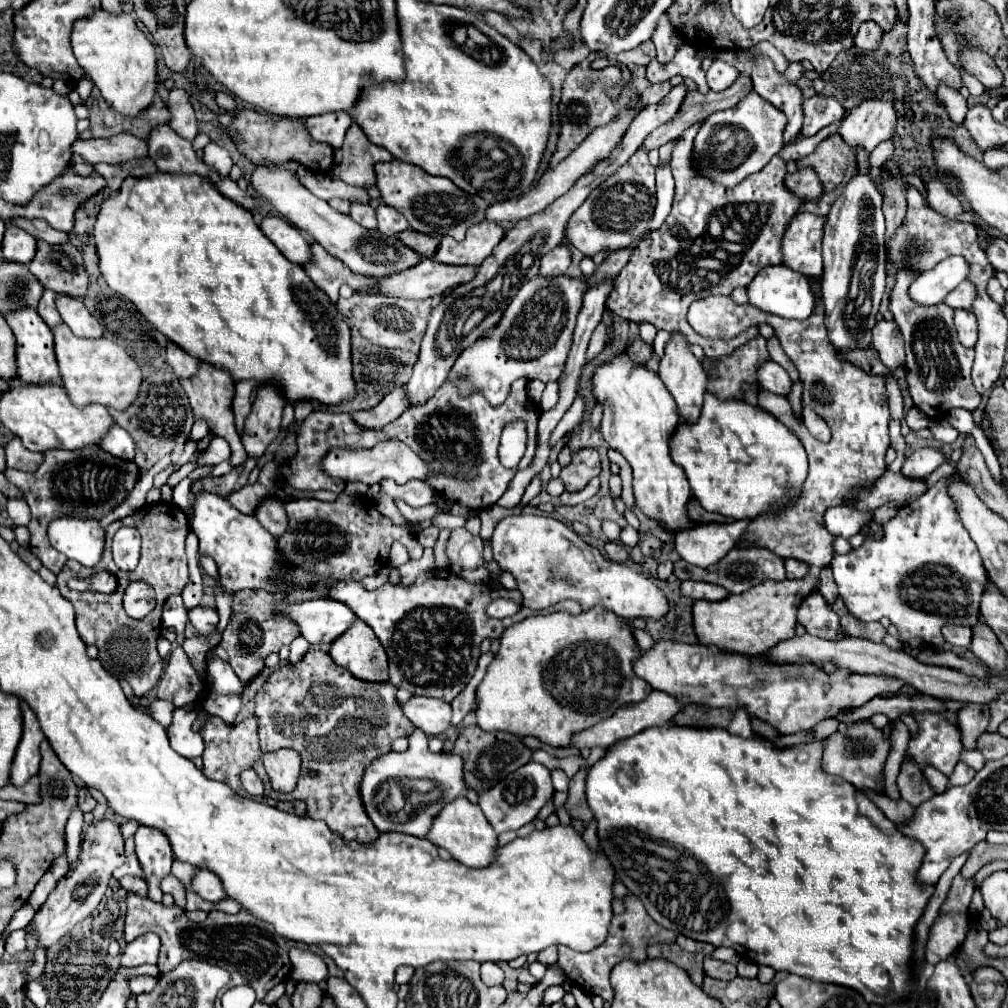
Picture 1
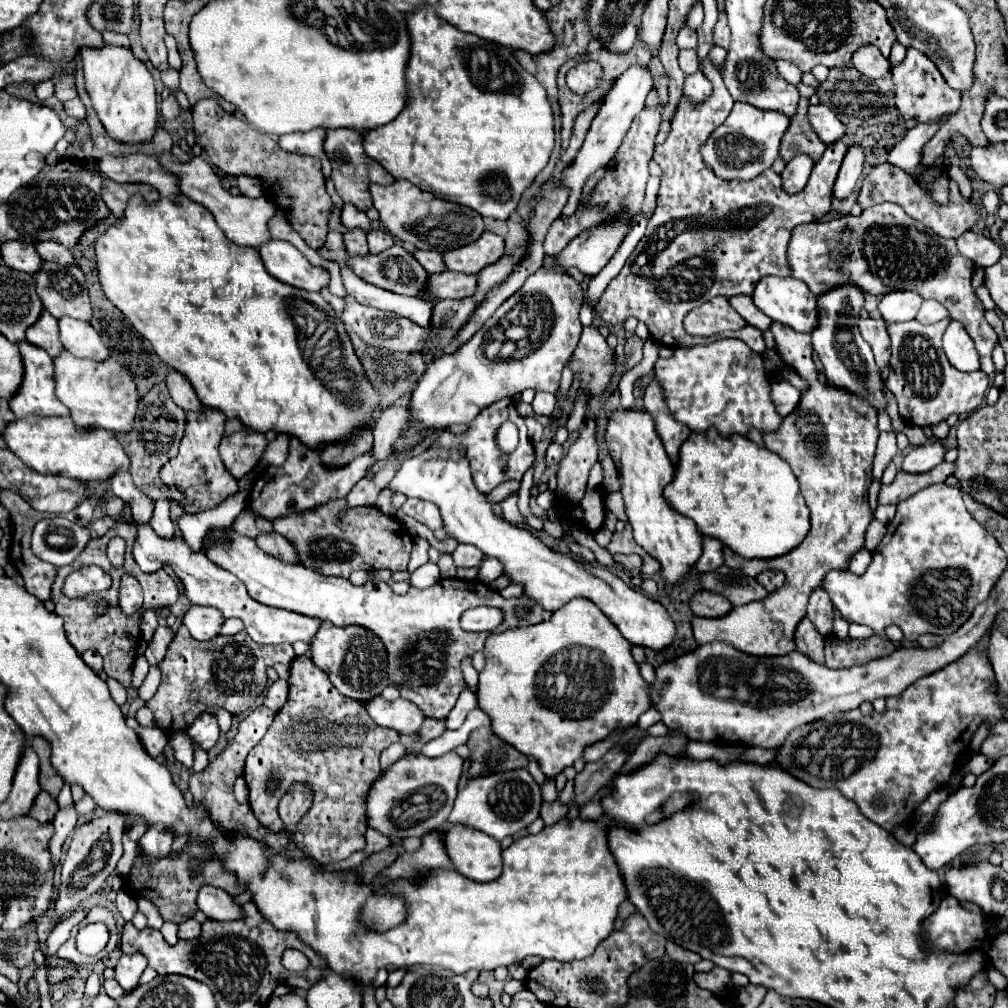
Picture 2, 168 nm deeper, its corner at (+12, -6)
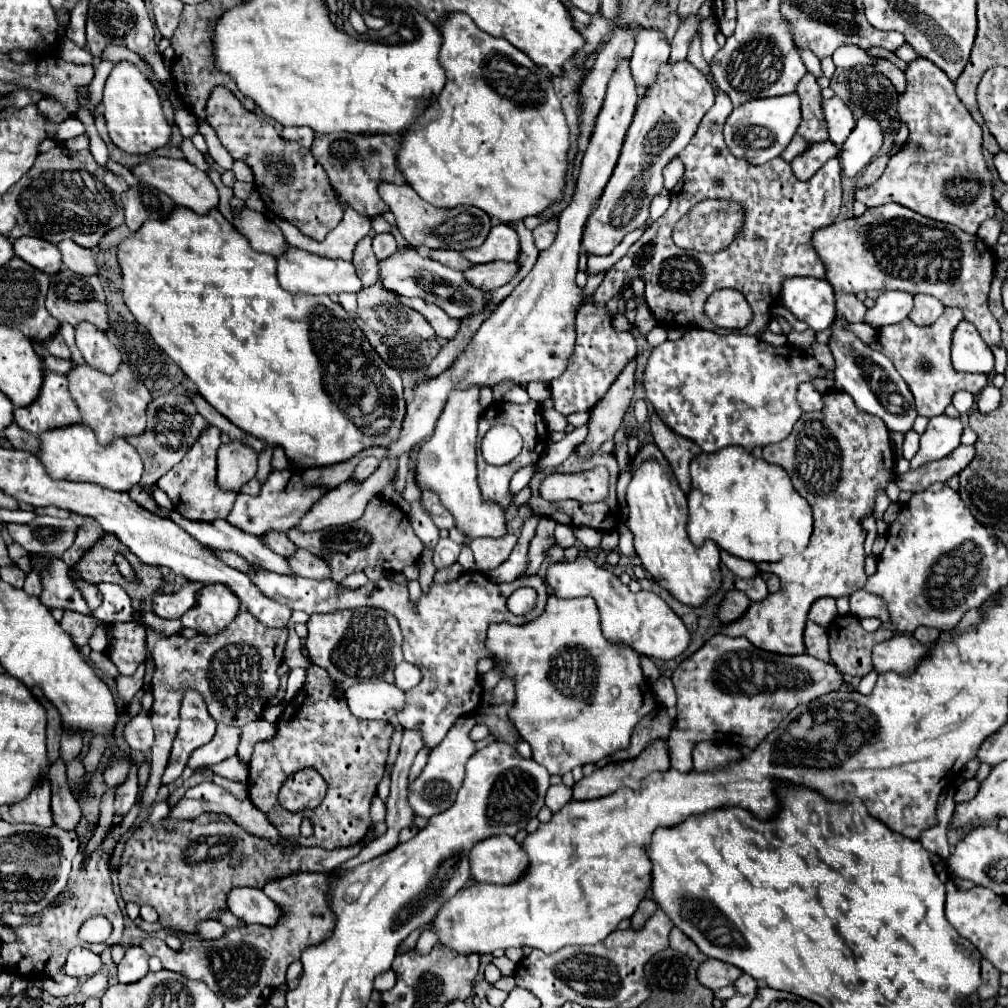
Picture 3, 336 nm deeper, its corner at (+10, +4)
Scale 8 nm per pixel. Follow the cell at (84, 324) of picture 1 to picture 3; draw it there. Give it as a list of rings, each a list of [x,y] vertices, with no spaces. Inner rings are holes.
[[[81,322],[81,326],[75,328],[75,338],[77,338],[77,348],[81,350],[81,356],[89,366],[105,374],[117,372],[119,364],[123,362],[123,356],[109,342],[109,338],[101,334],[93,324]]]

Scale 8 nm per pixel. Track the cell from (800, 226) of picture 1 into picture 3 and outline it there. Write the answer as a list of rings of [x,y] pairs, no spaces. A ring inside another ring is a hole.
[[[885,204],[867,210],[861,218],[835,222],[817,230],[813,246],[827,268],[827,282],[835,292],[901,290],[929,294],[941,300],[943,306],[961,308],[965,320],[977,328],[989,346],[1001,340],[999,322],[987,306],[997,256],[977,236],[965,234],[953,224],[925,218],[905,206]]]

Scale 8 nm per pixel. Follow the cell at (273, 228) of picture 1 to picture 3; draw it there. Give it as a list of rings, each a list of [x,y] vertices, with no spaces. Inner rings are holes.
[[[289,246],[289,254],[285,258],[277,258],[277,276],[279,284],[283,290],[291,294],[311,294],[311,296],[331,296],[331,294],[341,294],[341,292],[359,292],[361,290],[361,280],[355,274],[353,262],[347,260],[331,260],[323,258],[317,254],[309,254],[305,250],[299,250],[295,246]]]

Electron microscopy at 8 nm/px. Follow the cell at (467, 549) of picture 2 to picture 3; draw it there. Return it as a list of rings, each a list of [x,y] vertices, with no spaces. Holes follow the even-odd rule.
[[[507,534],[507,536],[497,538],[497,540],[493,540],[493,538],[475,538],[471,542],[471,550],[475,554],[477,568],[481,572],[489,572],[489,570],[497,568],[499,564],[503,564],[509,558],[515,544],[517,544],[517,536],[513,536],[513,534]]]

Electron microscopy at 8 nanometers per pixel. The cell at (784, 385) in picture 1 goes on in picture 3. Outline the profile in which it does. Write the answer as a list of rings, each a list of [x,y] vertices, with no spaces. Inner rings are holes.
[[[811,382],[801,384],[801,390],[797,392],[797,400],[801,402],[801,408],[805,412],[813,412],[813,410],[823,410],[823,396],[815,390],[815,386]]]

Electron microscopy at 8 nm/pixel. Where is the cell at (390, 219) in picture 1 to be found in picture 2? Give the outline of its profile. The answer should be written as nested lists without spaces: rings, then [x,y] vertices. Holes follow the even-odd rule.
[[[373,228],[367,234],[367,242],[369,242],[369,252],[383,252],[385,248],[391,248],[395,244],[395,238],[381,228]]]

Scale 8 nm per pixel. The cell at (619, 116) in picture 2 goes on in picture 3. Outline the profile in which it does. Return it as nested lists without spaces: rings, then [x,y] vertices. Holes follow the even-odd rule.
[[[641,28],[637,32],[635,50],[631,56],[631,74],[635,84],[649,86],[657,74],[657,66],[667,62],[671,46],[665,40],[665,34],[657,28]]]

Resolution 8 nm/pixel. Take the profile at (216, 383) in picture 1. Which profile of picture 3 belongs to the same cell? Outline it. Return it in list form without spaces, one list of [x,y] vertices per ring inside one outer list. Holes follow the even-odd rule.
[[[209,426],[201,438],[195,442],[195,446],[187,452],[187,456],[173,466],[173,470],[169,470],[159,482],[157,486],[169,496],[169,500],[175,504],[173,508],[189,520],[199,520],[199,522],[215,522],[221,518],[227,518],[233,502],[235,502],[235,494],[227,494],[223,492],[217,482],[215,482],[215,474],[217,474],[217,450],[221,446],[221,432],[215,426]]]

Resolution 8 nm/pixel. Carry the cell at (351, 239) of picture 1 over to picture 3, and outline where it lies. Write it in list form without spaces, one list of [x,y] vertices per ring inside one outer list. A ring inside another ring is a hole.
[[[417,250],[395,252],[385,262],[379,262],[379,270],[381,270],[381,280],[385,282],[385,288],[407,298],[423,298],[427,302],[433,302],[457,320],[483,314],[489,308],[489,298],[491,298],[489,292],[473,286],[463,276],[463,272],[451,270],[431,258],[423,258]]]

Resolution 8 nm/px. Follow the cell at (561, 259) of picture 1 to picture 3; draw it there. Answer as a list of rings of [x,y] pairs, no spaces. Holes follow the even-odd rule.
[[[689,60],[661,64],[657,80],[647,88],[645,96],[637,104],[619,162],[603,190],[599,206],[591,212],[585,224],[583,248],[589,254],[611,254],[625,234],[645,224],[651,200],[663,190],[661,170],[691,142],[701,118],[713,102],[715,94],[711,84]]]

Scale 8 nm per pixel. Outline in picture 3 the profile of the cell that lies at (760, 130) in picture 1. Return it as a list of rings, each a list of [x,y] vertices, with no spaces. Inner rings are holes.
[[[793,92],[787,96],[763,98],[763,100],[741,104],[727,118],[723,136],[725,136],[727,148],[735,158],[743,158],[751,164],[765,164],[777,158],[787,148],[799,124],[801,124],[801,104],[799,104],[799,96]]]

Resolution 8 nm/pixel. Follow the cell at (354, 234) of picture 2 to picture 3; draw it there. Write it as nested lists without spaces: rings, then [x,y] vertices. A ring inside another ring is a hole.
[[[363,238],[355,252],[353,252],[353,264],[357,268],[357,276],[361,278],[363,286],[373,286],[377,280],[379,280],[379,260],[375,258],[373,254],[373,248],[371,248],[371,238]]]

